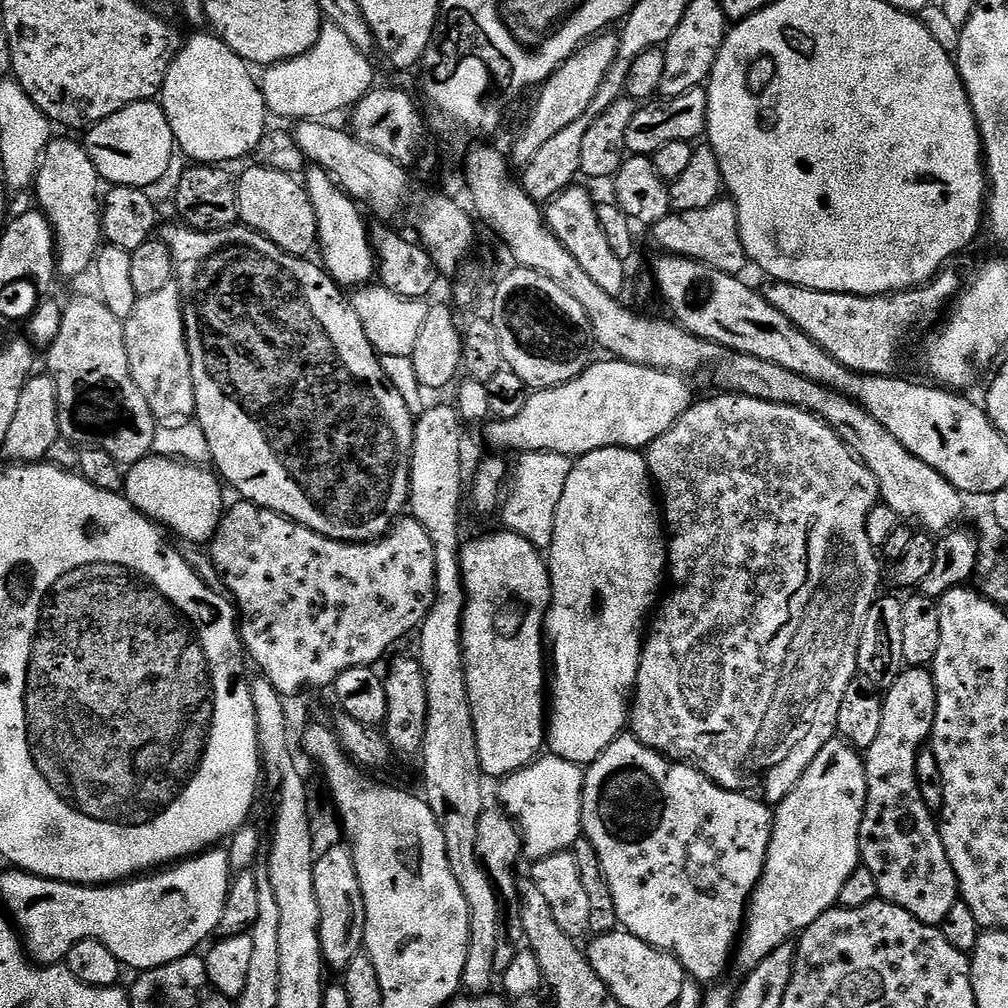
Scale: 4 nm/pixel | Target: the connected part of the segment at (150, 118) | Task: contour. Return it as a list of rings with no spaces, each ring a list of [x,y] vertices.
[[[145,102],[143,104],[131,104],[118,114],[110,114],[110,118],[100,120],[87,129],[88,136],[82,140],[85,151],[88,152],[90,160],[96,167],[101,181],[112,186],[130,186],[131,188],[151,189],[151,184],[156,184],[168,172],[172,164],[172,155],[177,155],[176,139],[170,130],[170,122],[166,118],[163,107],[156,102]]]

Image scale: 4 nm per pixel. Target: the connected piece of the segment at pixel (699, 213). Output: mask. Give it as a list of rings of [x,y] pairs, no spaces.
[[[730,198],[715,200],[713,204],[705,206],[702,210],[669,211],[666,218],[651,225],[650,232],[652,232],[653,242],[665,253],[688,256],[691,260],[708,264],[711,268],[723,272],[743,273],[744,264],[749,263],[740,241],[736,203]]]

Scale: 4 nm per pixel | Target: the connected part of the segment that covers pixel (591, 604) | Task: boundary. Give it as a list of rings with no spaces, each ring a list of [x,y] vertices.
[[[603,448],[573,463],[566,490],[562,490],[562,502],[558,502],[558,514],[554,514],[554,538],[546,559],[548,573],[552,575],[552,603],[544,622],[546,656],[550,661],[546,748],[566,762],[587,766],[622,735],[629,723],[630,697],[636,687],[646,621],[657,603],[656,591],[663,580],[665,583],[669,567],[666,528],[643,451]]]

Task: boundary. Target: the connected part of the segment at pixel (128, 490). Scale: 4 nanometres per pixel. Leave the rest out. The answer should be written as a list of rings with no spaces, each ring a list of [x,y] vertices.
[[[149,454],[127,469],[123,495],[138,511],[169,533],[188,540],[189,545],[204,546],[216,533],[226,511],[225,485],[211,467],[190,464],[170,456]]]

